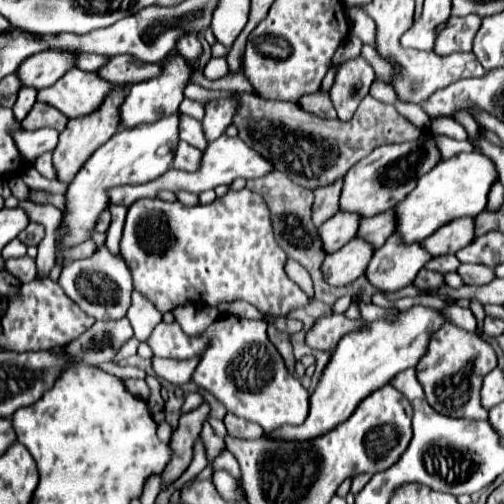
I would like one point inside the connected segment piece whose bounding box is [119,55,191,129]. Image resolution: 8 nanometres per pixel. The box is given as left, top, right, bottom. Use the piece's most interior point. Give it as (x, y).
(160, 97)

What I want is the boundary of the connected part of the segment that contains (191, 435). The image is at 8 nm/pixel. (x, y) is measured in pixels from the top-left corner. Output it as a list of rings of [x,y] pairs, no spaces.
[[[203,403],[195,411],[181,415],[179,425],[173,431],[171,441],[169,441],[169,449],[171,449],[173,457],[171,457],[169,465],[165,467],[165,473],[161,473],[163,487],[169,487],[189,467],[191,457],[193,457],[193,453],[191,453],[193,441],[197,439],[197,435],[201,431],[201,423],[207,419],[207,413],[209,413],[209,405]]]

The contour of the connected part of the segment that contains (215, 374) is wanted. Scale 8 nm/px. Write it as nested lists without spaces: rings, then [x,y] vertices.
[[[227,315],[215,319],[203,333],[187,335],[177,321],[161,321],[149,341],[155,357],[191,359],[201,357],[191,381],[207,389],[229,413],[259,423],[265,433],[281,425],[301,425],[309,413],[309,393],[297,377],[287,373],[281,353],[267,337],[267,325],[259,319]]]

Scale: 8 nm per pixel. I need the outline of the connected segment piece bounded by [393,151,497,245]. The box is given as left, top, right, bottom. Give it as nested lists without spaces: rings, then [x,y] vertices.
[[[477,151],[459,153],[451,159],[439,161],[429,173],[425,173],[425,177],[417,181],[417,187],[393,207],[393,215],[397,221],[395,235],[399,235],[405,245],[419,243],[453,219],[475,217],[485,209],[487,193],[495,177],[495,163],[487,155],[481,155]]]

